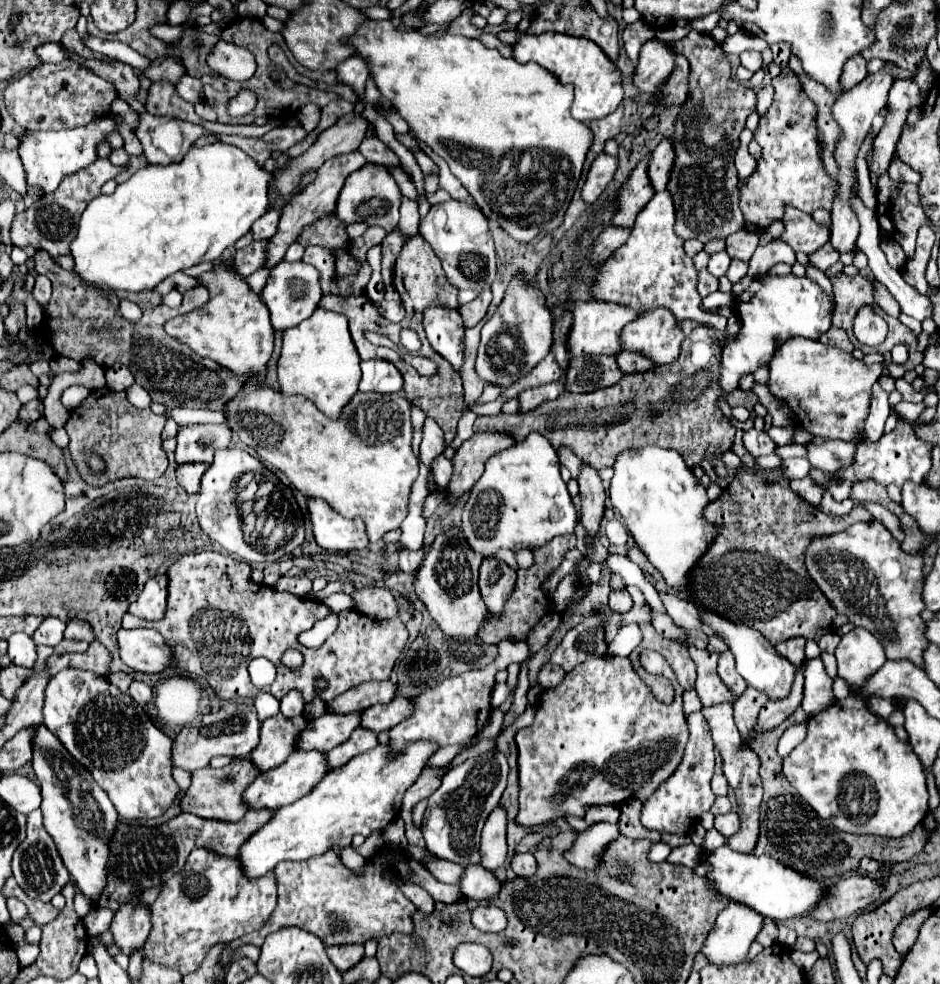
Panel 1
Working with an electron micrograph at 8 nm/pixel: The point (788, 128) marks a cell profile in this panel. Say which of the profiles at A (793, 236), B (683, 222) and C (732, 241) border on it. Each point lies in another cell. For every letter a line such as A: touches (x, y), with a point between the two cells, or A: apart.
A: touches (797, 209)
B: touches (740, 207)
C: touches (752, 231)

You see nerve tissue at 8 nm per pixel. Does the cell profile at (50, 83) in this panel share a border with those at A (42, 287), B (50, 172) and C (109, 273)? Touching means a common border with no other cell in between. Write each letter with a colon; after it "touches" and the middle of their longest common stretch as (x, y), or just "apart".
A: apart
B: touches (64, 129)
C: apart

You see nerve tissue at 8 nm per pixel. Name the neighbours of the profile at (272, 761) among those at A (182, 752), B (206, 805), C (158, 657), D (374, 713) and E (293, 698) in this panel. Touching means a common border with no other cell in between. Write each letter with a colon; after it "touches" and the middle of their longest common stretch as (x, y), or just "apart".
A: touches (257, 742)
B: touches (253, 764)
C: apart
D: apart
E: touches (289, 717)

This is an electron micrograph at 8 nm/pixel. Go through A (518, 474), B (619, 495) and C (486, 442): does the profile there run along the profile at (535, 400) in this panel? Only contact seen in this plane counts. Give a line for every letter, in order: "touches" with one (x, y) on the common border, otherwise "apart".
A: apart
B: apart
C: apart

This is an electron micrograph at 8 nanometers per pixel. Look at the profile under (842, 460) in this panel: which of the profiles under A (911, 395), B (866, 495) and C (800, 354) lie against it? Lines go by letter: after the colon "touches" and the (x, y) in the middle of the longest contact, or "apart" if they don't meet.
A: apart
B: apart
C: touches (833, 439)

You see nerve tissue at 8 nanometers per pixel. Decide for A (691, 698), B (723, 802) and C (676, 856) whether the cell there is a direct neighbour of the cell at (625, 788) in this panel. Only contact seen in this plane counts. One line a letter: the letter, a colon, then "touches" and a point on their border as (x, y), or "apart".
A: touches (683, 704)
B: apart
C: apart

